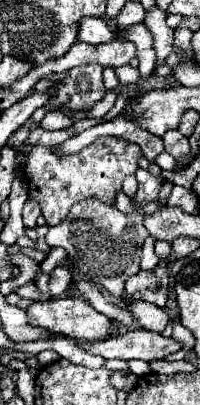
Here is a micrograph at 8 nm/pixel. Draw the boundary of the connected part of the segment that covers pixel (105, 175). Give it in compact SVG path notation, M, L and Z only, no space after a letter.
M103 137L103 141L97 141L83 151L75 155L55 155L49 147L33 147L27 165L23 169L23 177L29 183L29 197L37 199L43 217L47 219L47 225L59 225L63 217L67 217L67 211L73 203L97 197L105 203L113 203L115 193L121 189L121 181L127 173L135 173L137 159L141 157L141 149L135 143L127 143L121 137Z

